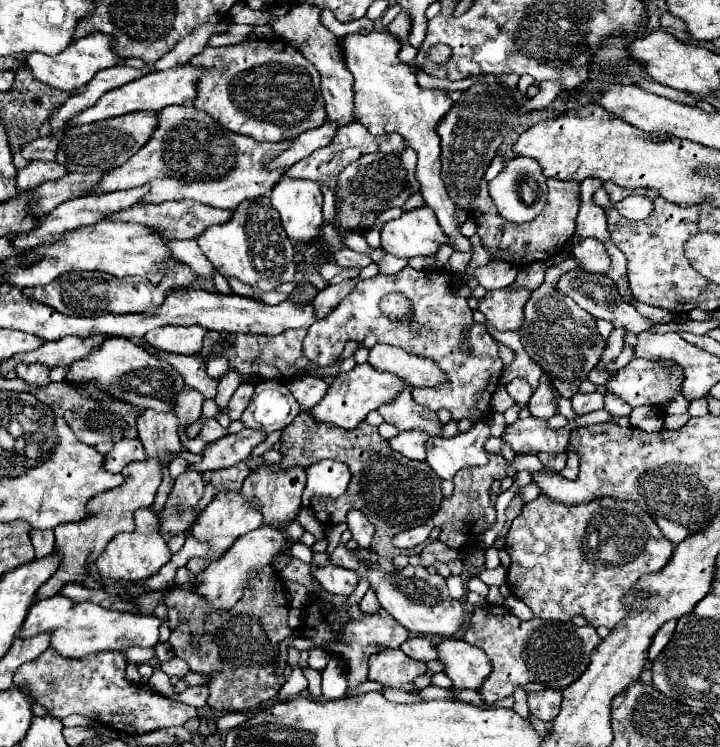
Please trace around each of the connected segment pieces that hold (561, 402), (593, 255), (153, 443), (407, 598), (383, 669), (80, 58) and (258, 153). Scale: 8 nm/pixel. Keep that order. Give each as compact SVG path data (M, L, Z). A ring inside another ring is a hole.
M558 392L554 394L556 396L556 404L558 404L558 414L562 414L568 422L572 422L574 418L576 418L576 412L572 412L572 400L568 398L568 400L564 400L564 396L560 396Z
M586 238L572 248L572 256L578 260L580 270L592 274L606 274L612 268L612 260L604 244L596 238Z
M146 410L138 416L138 438L144 444L146 458L166 456L168 452L182 450L178 438L178 416L176 412L152 412Z
M338 546L330 554L330 562L340 568L354 570L360 578L368 578L370 588L376 592L382 608L392 614L404 628L416 634L440 634L452 636L464 624L464 608L460 600L450 598L446 582L438 574L430 574L424 566L406 566L398 570L390 558L380 556L378 552L356 548L350 550L346 546Z
M384 648L370 656L370 674L368 680L382 682L388 688L400 688L406 692L416 690L412 680L426 672L426 664L412 660L400 648Z
M92 34L88 38L84 36L78 42L72 42L64 52L60 52L56 56L38 54L38 52L26 54L26 66L36 80L40 80L52 88L68 92L68 90L88 84L98 70L118 64L118 56L110 50L110 42L112 42L112 36L106 36L106 34Z
M168 106L158 112L158 124L148 144L116 170L104 172L102 180L94 184L90 192L106 194L150 184L150 192L140 204L192 200L222 210L234 210L246 198L270 194L270 188L286 168L266 170L266 164L272 156L286 150L288 144L290 142L256 142L248 136L234 134L194 106Z

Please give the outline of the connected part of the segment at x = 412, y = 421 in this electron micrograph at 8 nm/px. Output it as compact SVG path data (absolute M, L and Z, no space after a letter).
M404 386L404 392L400 392L400 396L396 396L396 400L392 404L382 404L378 408L380 416L394 424L398 430L410 430L410 428L420 428L432 436L440 434L440 420L436 416L436 412L416 404L412 400L412 386Z

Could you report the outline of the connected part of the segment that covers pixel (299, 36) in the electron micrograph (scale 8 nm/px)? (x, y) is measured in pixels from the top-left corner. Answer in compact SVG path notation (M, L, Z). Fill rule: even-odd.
M240 2L240 4L234 4L234 8L228 12L228 16L230 16L230 22L238 22L238 24L250 24L250 26L270 24L270 26L274 26L274 30L278 30L278 34L286 42L290 42L294 48L298 48L302 52L302 56L308 58L322 76L322 98L326 102L326 120L336 122L338 126L344 126L344 124L354 122L352 74L348 74L346 66L342 64L342 54L340 54L336 36L320 24L320 12L322 10L316 8L314 4L296 4L290 8L290 12L286 16L273 18L263 10L250 10L244 2Z

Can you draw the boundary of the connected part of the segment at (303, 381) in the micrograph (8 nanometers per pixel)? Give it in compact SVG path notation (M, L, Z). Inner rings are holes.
M308 374L296 376L296 380L290 380L286 386L294 394L294 398L300 402L304 412L308 412L312 406L316 406L328 390L324 380L320 380L316 376L308 376Z

